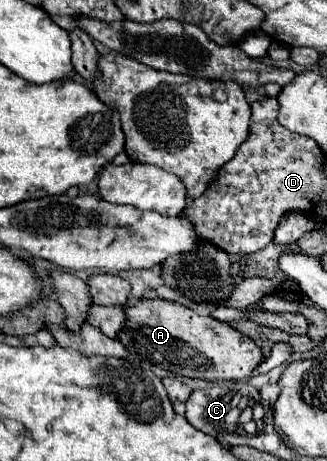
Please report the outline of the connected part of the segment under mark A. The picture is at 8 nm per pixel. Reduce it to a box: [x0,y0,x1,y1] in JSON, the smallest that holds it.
[118,299,266,381]

